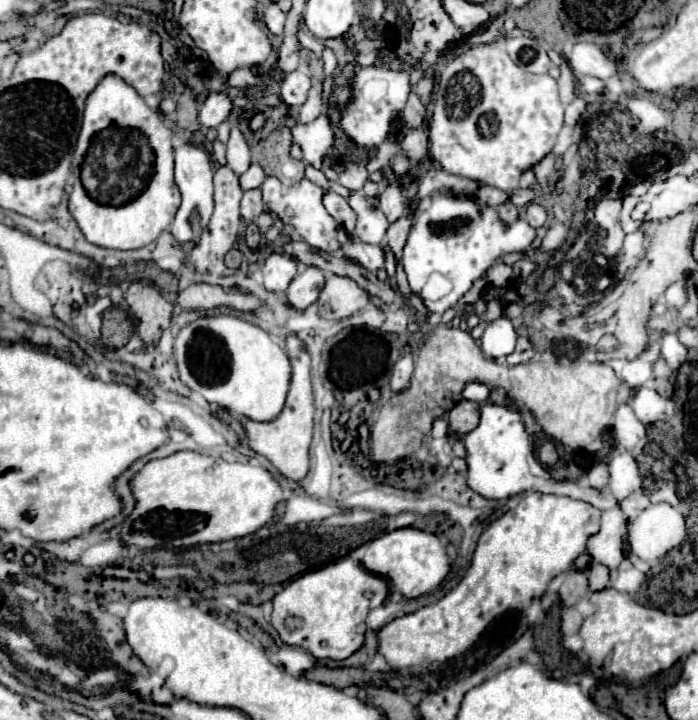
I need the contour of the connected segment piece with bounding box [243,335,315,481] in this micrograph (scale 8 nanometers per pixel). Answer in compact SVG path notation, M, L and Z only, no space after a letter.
M289 335L285 339L285 351L291 361L291 383L289 383L289 393L283 411L279 417L273 421L253 421L245 419L245 429L249 433L249 447L261 455L265 455L279 471L281 475L289 479L303 479L309 469L309 443L311 443L311 433L313 433L313 415L315 415L315 405L313 405L313 385L311 385L311 361L307 347L299 337Z

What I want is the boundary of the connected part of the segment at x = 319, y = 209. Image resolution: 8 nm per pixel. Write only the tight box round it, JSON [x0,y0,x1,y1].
[269,179,341,253]

